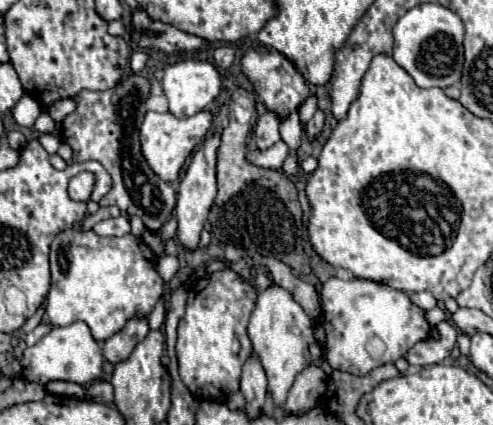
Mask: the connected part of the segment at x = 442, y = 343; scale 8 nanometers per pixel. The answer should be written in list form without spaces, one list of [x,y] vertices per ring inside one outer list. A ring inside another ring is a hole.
[[[448,323],[448,335],[442,339],[424,339],[418,341],[414,347],[408,349],[408,353],[404,355],[406,361],[410,365],[432,365],[432,363],[442,363],[446,359],[446,355],[450,353],[450,349],[456,345],[456,327]]]

